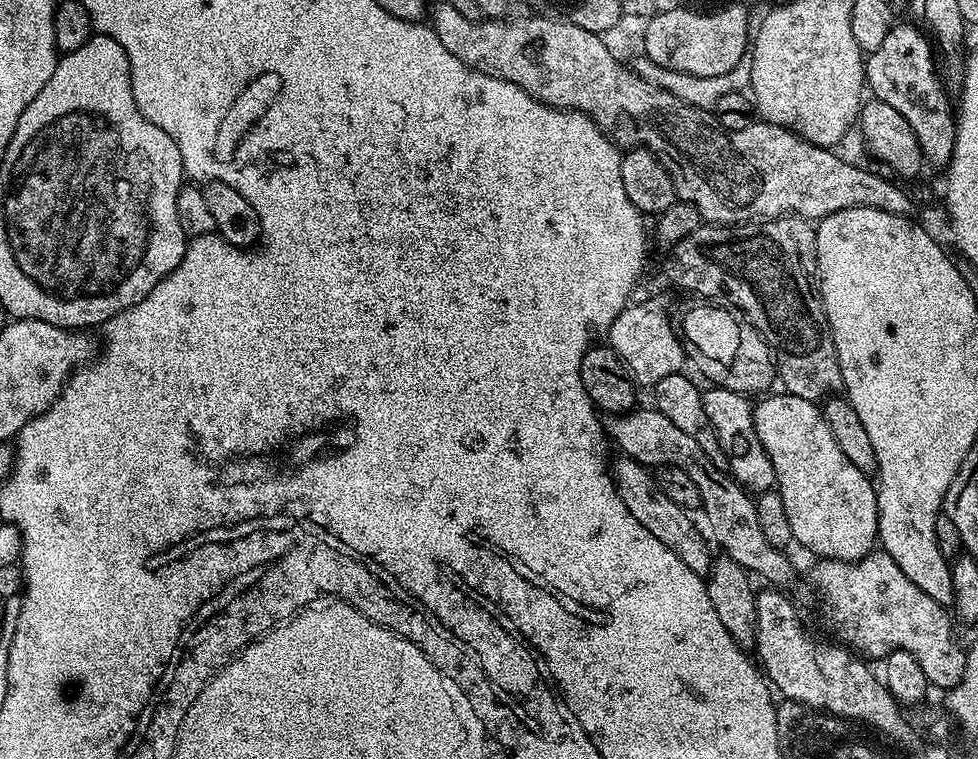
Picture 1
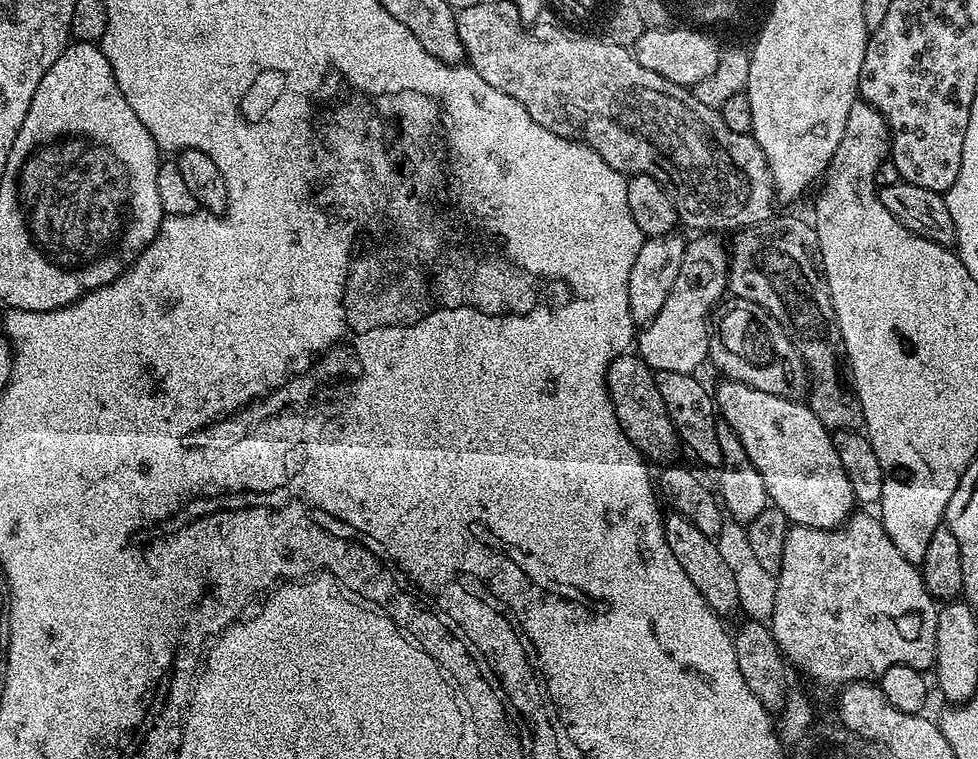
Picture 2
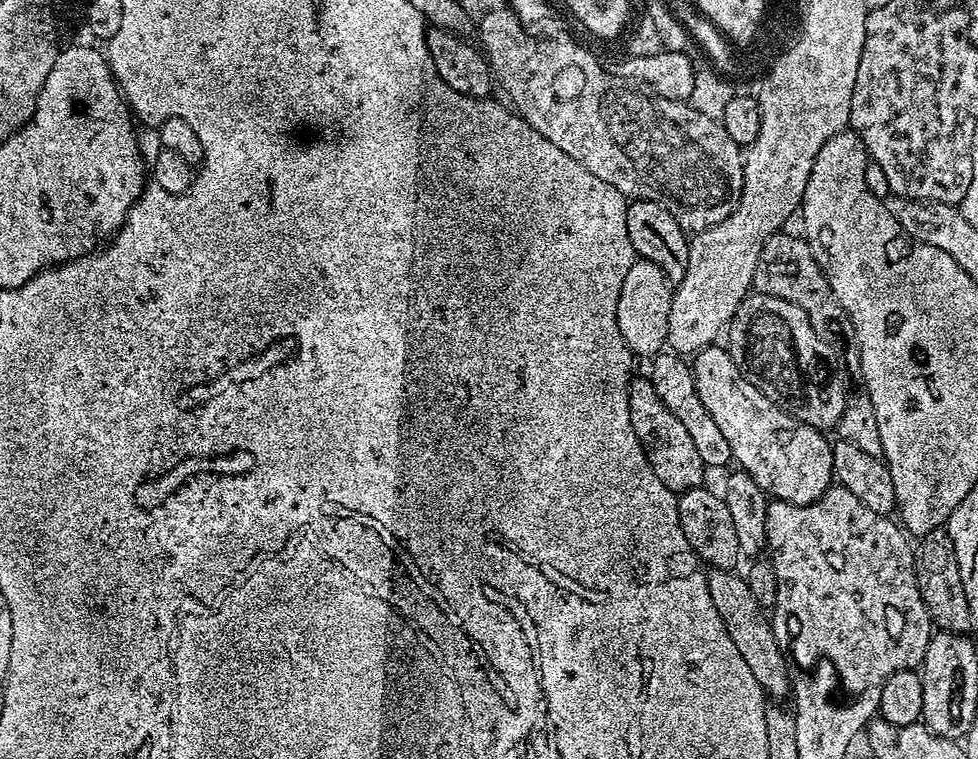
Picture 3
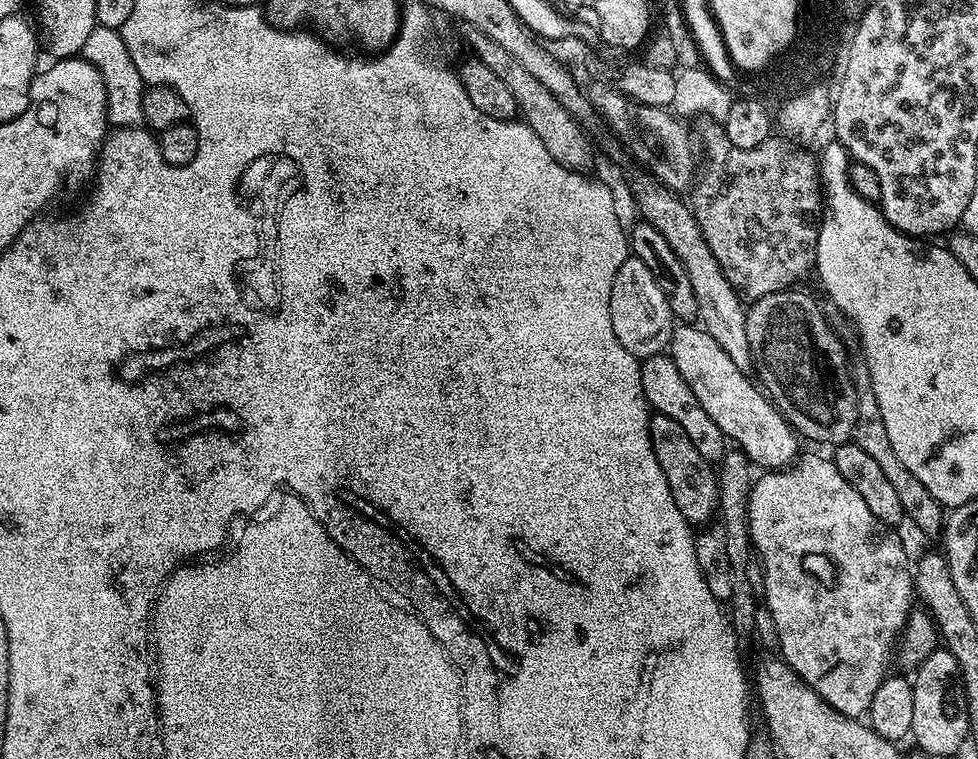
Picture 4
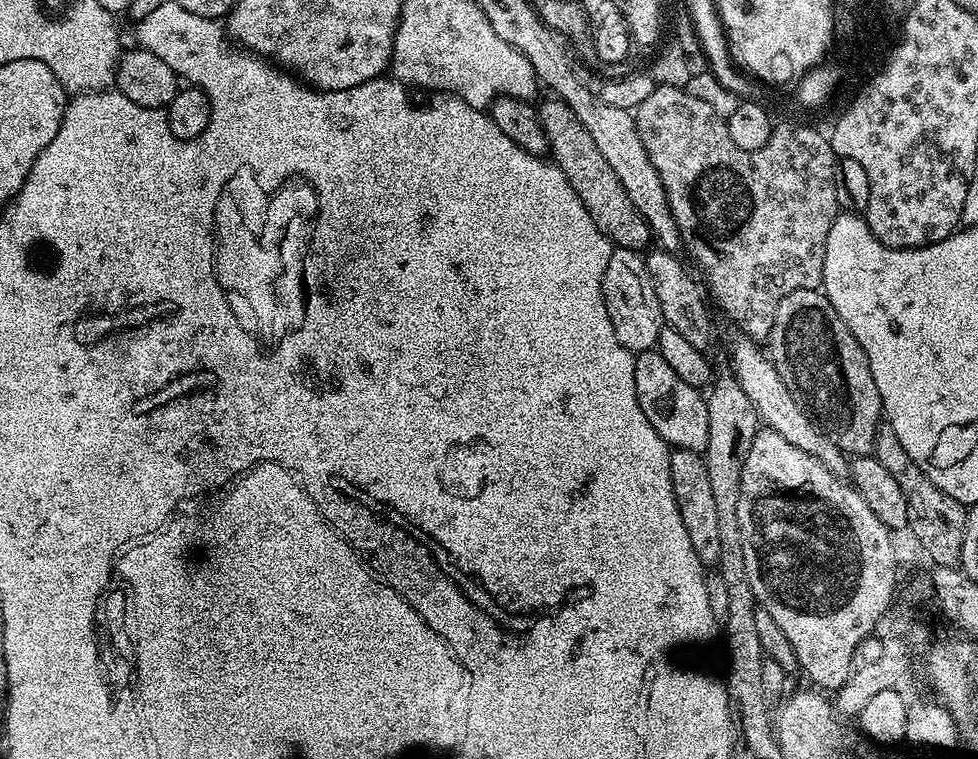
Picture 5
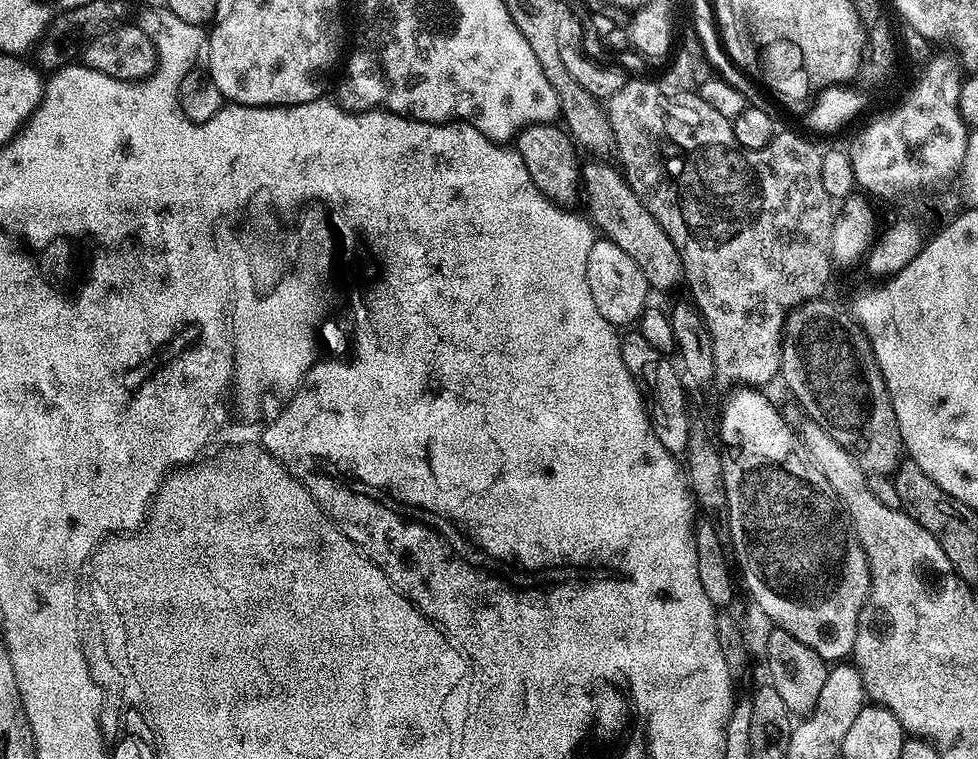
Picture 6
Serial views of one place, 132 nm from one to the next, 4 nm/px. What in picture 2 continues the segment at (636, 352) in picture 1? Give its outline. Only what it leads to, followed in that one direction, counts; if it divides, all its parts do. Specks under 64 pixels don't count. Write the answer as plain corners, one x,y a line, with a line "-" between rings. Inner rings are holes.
696,234
684,245
682,266
670,298
662,310
638,332
638,355
652,367
653,372
674,374
695,373
696,367
710,356
710,324
708,315
712,304
719,302
728,292
729,249
716,234

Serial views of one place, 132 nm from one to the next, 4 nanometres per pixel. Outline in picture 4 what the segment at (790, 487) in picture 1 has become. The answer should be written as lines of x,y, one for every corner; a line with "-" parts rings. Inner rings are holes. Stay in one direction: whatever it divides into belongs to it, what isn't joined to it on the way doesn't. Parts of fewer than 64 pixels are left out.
692,322
677,323
668,340
666,352
671,356
674,366
678,366
682,378
686,378
690,390
694,390
694,398
698,398
702,410
706,410
706,414
710,414
710,418
714,418
718,430
722,430
722,434
731,443
733,440
736,443
733,445
743,452
753,465
761,464
761,469
764,470
783,470
797,459
798,433
796,429
788,423
786,417
780,415
780,409
768,399
767,395
753,381
752,385
744,377
747,376
745,369
734,366
730,354
726,354
726,350
722,350
722,346
718,346
718,342
714,338
710,338
710,334
703,326
697,326

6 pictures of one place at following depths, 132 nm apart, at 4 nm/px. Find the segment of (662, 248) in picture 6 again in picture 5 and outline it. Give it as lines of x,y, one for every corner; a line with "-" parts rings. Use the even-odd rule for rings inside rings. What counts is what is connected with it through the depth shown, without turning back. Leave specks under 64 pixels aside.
548,99
552,100
546,101
544,105
541,103
538,111
542,126
546,130
551,159
556,167
562,170
562,174
586,206
590,218
594,218
594,226
598,226
598,230
602,230
602,234
617,248
647,249
647,244
653,243
654,237
642,214
630,200
630,194
626,194
618,174
610,170
610,162
602,158
602,150
598,150
594,138
590,138
586,131
586,126
578,122
574,110
570,110
564,100

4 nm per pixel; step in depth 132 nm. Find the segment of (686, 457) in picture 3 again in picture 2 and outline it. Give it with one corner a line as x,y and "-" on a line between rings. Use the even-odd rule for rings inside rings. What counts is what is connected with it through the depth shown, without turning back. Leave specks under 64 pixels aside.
629,350
623,352
618,358
614,358
608,367
606,374
606,386
610,394
610,402
614,406
614,414
618,418
618,426
622,426
622,430
626,434
626,438
630,438
630,442
634,442
634,446
639,450
640,455
645,461
652,460
668,460
664,462
672,462
676,456
676,451
681,451
680,435
676,433
674,422
670,422
670,414
666,411
666,402
662,402
662,393
658,391
658,382
656,381
656,373
644,359
635,351

